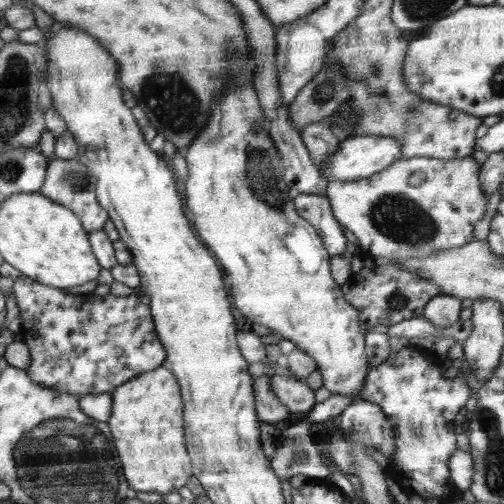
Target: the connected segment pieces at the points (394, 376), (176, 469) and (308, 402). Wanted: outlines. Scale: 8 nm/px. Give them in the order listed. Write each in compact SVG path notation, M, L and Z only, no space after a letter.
M408 346L398 352L391 351L382 364L371 368L361 399L378 404L395 427L396 452L392 463L406 475L406 487L422 500L451 499L455 485L451 480L448 461L458 450L454 433L454 418L463 407L471 407L476 385L465 376L444 378L431 358L431 352Z
M168 360L154 371L142 372L110 394L113 409L107 423L114 440L117 440L118 455L125 465L130 488L134 488L134 492L156 492L160 495L178 492L193 473L185 445L181 389Z
M275 375L271 383L272 391L286 406L290 414L307 414L315 406L314 390L308 386L305 380L295 378L283 378Z

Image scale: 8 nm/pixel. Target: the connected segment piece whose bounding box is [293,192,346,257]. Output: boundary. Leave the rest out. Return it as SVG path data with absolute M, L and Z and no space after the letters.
M300 193L293 202L298 216L302 216L317 230L330 257L346 252L344 231L334 218L327 196Z

